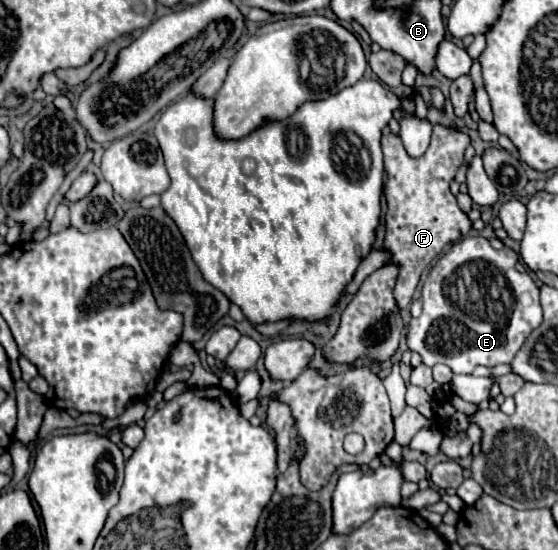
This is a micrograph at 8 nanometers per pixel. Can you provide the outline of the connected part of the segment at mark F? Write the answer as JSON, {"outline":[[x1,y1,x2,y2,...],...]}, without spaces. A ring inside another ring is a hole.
{"outline":[[436,125,428,151,420,159,412,159,396,135,382,137,386,169,384,199,388,205,384,247,394,255,390,261,402,265,394,287,396,303,400,309,410,305,420,275,430,265,430,261,434,261,448,243,464,239,472,229,470,219,458,207,456,197,450,191,450,183,454,181,458,167,464,163,464,149,468,145,470,139,466,133]]}

